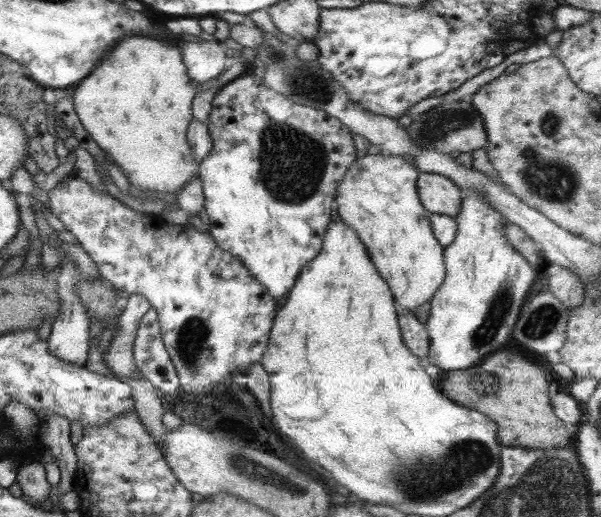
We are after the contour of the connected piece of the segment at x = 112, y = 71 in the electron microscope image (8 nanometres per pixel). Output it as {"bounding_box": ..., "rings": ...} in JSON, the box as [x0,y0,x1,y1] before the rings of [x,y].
{"bounding_box":[71,36,198,195],"rings":[[[132,36],[124,38],[114,50],[105,53],[97,66],[78,83],[71,101],[90,139],[108,155],[132,188],[175,195],[197,176],[198,163],[188,148],[186,131],[192,120],[190,103],[198,88],[198,84],[188,79],[178,46],[154,38]]]}

